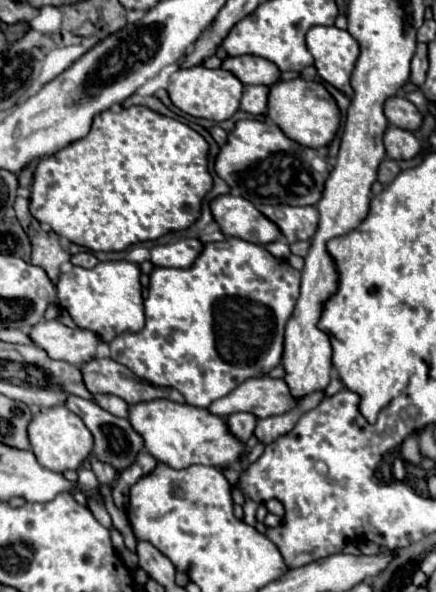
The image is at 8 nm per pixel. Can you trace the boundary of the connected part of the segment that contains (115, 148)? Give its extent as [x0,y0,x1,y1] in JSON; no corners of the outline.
[29,105,213,251]

